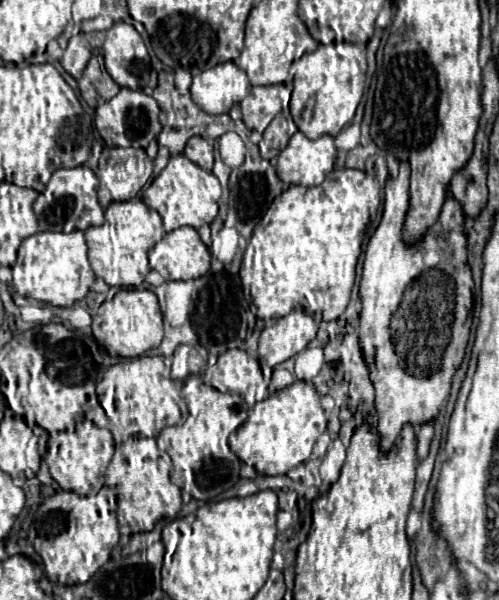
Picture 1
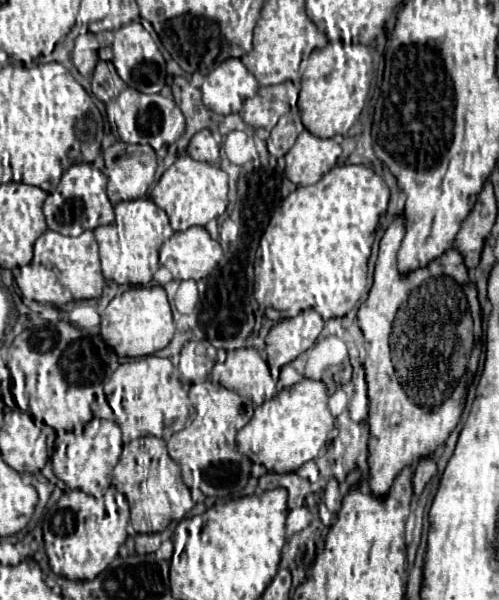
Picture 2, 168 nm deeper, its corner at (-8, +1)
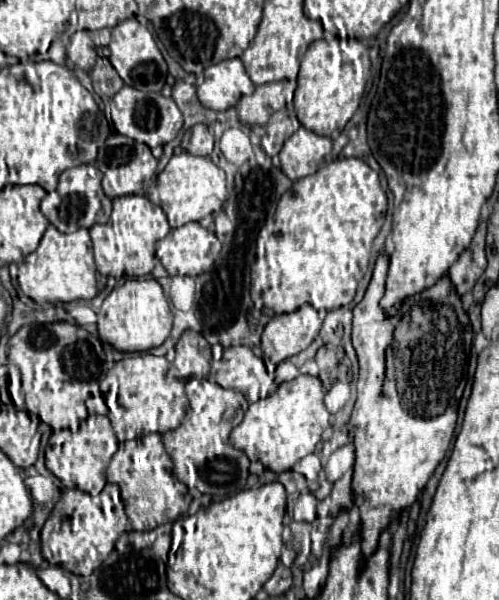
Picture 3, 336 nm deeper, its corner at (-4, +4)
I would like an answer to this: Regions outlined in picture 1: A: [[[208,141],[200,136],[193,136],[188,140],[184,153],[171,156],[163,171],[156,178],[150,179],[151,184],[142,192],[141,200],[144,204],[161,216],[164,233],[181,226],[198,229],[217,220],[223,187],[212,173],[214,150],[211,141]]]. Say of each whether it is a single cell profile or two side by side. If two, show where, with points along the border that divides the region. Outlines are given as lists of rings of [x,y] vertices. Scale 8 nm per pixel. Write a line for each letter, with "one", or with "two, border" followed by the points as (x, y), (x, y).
A: two, border (183, 155), (203, 169), (211, 171)

